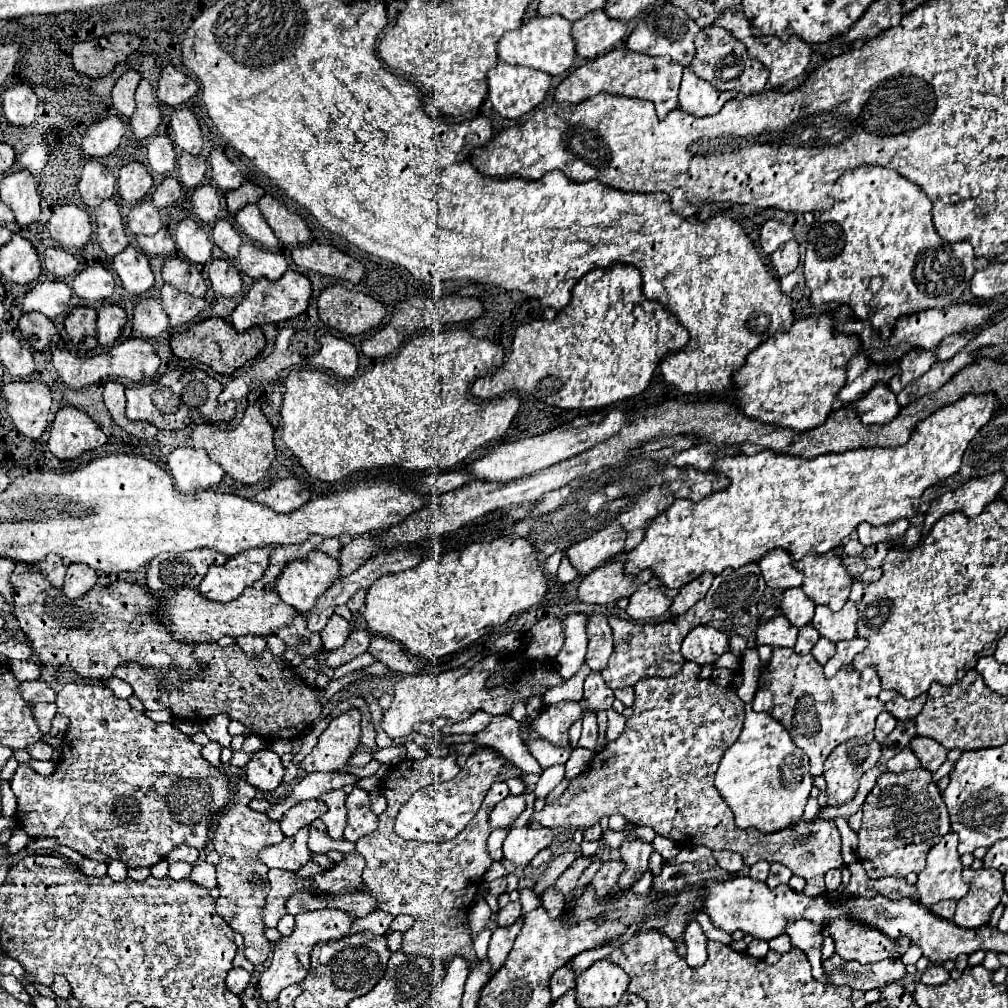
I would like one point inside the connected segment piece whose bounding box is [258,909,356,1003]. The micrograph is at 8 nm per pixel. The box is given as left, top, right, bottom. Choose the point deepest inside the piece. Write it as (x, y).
(290, 954)

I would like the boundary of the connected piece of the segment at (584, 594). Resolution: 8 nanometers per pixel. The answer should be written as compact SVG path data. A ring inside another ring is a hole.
M606 561L604 565L596 567L594 571L590 571L590 573L580 581L578 597L580 597L580 601L584 601L584 603L614 603L614 601L618 601L620 597L632 595L632 591L636 591L638 585L648 583L652 577L654 577L652 571L640 571L640 573L636 573L636 575L626 575L622 561Z

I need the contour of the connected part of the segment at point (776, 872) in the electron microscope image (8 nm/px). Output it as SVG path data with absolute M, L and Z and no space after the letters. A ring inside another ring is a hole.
M772 863L768 879L766 879L766 885L776 887L776 885L782 885L782 883L788 883L790 877L792 877L792 873L790 873L788 867L784 867L782 863Z

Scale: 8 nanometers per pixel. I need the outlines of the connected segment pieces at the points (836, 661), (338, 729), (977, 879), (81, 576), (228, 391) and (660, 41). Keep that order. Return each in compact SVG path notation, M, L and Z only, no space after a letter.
M854 637L850 641L838 641L836 643L836 655L824 665L824 675L826 677L834 677L838 673L838 669L844 667L844 665L850 665L852 659L854 659L854 655L860 653L866 645L868 643L862 637Z
M348 709L340 717L334 717L324 733L318 737L316 747L300 763L304 771L348 771L356 777L370 777L382 765L380 761L370 761L366 767L346 767L352 751L360 745L360 709Z
M966 869L962 871L962 879L970 885L966 897L958 901L958 909L954 915L954 923L966 929L982 927L988 923L994 907L1000 903L1004 893L1002 873L998 869Z
M70 565L66 571L66 577L64 577L62 593L70 599L82 597L84 593L88 593L94 587L96 579L98 579L98 573L94 569L84 567L84 565Z
M234 379L234 381L230 381L230 383L224 387L224 391L222 391L222 395L220 395L220 403L226 403L226 401L230 401L230 399L234 399L234 401L244 399L248 393L250 393L250 385L248 385L246 381L242 381L242 379Z
M664 3L664 5L650 9L646 13L646 17L636 25L636 29L626 39L626 49L648 55L648 57L668 55L674 63L680 63L686 67L686 65L690 65L690 61L694 57L694 39L696 39L698 31L700 29L696 27L694 19L688 19L688 15L684 15L684 11L680 11L672 3Z

